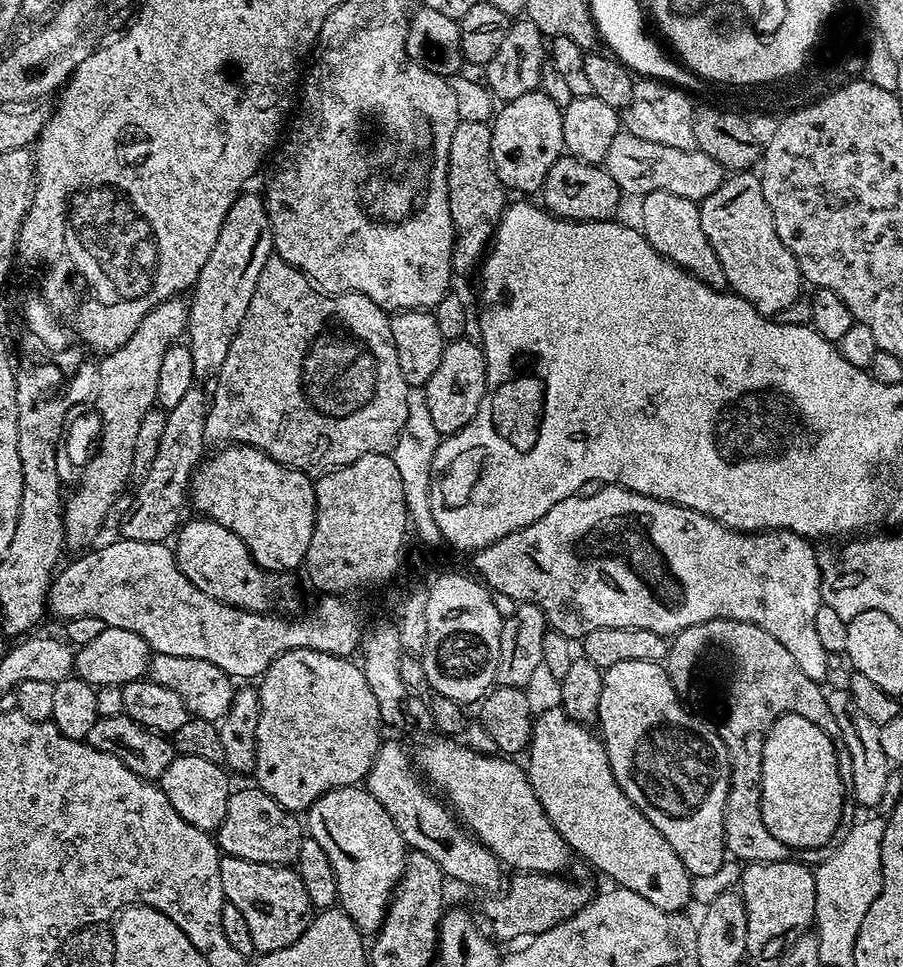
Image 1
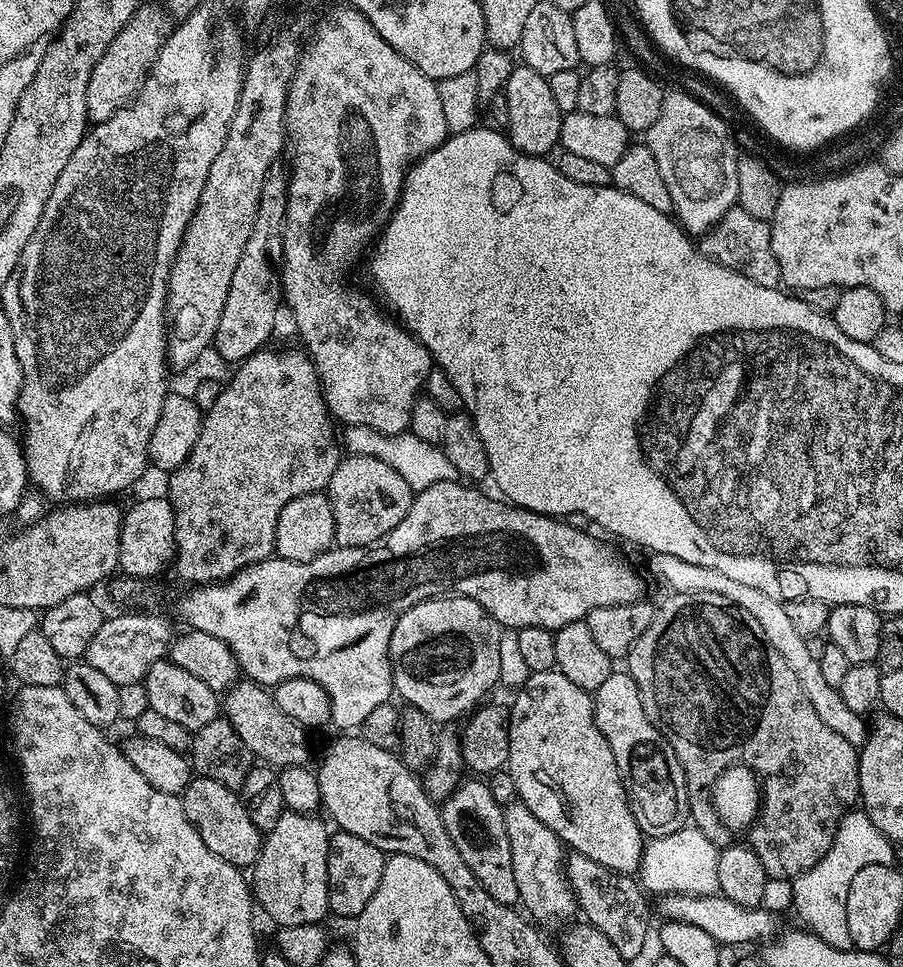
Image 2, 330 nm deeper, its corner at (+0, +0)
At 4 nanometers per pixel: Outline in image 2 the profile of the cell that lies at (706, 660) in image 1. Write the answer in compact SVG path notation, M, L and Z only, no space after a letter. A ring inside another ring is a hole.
M672 594L667 598L669 600L664 605L661 603L657 607L654 622L650 622L650 630L646 630L646 634L642 638L638 638L638 642L634 642L634 646L628 652L626 671L629 676L634 678L634 682L638 686L638 694L642 698L646 718L664 735L664 739L668 741L668 745L672 747L682 766L686 778L691 827L706 834L706 838L710 838L710 842L714 842L717 849L727 848L729 844L733 843L734 832L720 823L720 818L713 808L712 788L718 777L727 768L734 764L744 764L762 778L762 803L759 817L747 833L747 836L749 835L746 837L747 843L754 850L754 854L758 854L758 859L762 861L765 873L773 881L780 880L783 876L788 876L787 878L801 876L803 872L810 870L810 866L818 866L818 862L822 862L822 858L826 858L826 850L830 850L830 846L834 842L834 836L840 825L840 817L857 807L860 800L859 751L850 742L846 742L846 738L834 734L834 730L830 730L830 726L823 724L822 718L818 718L814 706L810 706L810 698L806 698L806 694L798 682L794 670L790 670L786 658L782 658L782 654L778 654L778 650L774 650L774 646L768 644L767 638L762 634L762 626L758 626L756 619L750 614L746 614L746 610L742 610L737 604L730 602L730 598L722 598L722 594Z

